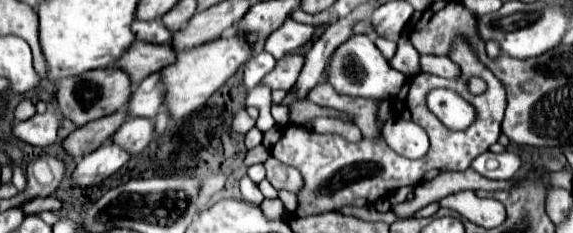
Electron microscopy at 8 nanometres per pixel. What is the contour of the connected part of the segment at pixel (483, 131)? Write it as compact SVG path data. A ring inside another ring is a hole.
M457 35L453 39L453 47L448 57L459 65L461 69L459 79L441 79L435 75L419 73L410 83L410 88L403 87L393 101L397 117L411 119L427 131L431 139L431 153L427 153L427 157L423 159L411 161L401 157L399 153L393 153L393 149L385 145L385 139L381 135L377 137L377 141L361 139L359 143L351 143L335 133L319 135L303 125L287 125L283 129L281 139L271 147L271 155L289 167L299 167L303 175L305 187L299 193L299 209L295 211L295 215L307 217L313 213L335 211L341 209L343 205L355 205L355 207L373 205L377 199L387 197L401 185L421 185L431 181L443 171L467 169L475 157L479 157L481 153L485 153L485 149L496 143L501 134L501 119L507 105L505 89L501 81L479 61L470 47L469 41L463 35ZM471 77L483 79L487 83L487 91L481 95L473 95L467 87L468 78ZM433 87L451 87L475 107L477 119L469 129L465 131L447 129L445 135L445 125L433 113L429 113L425 105L425 95Z

